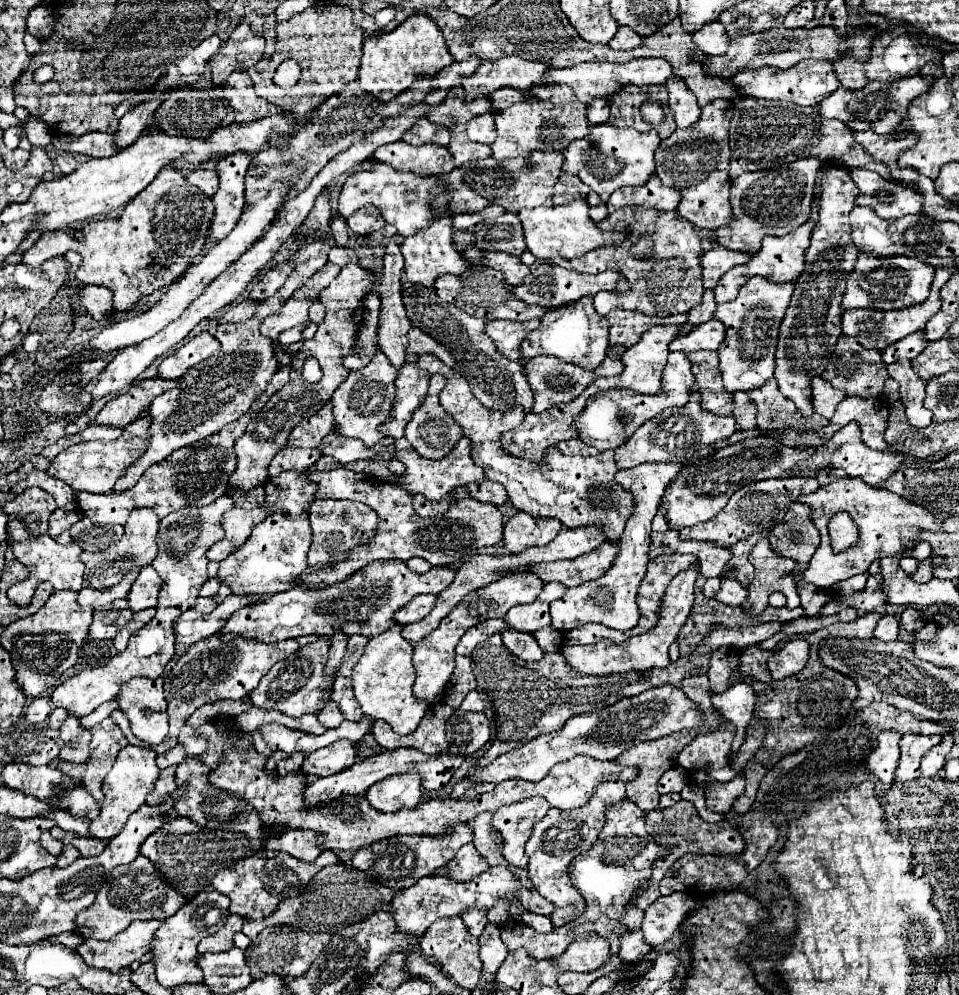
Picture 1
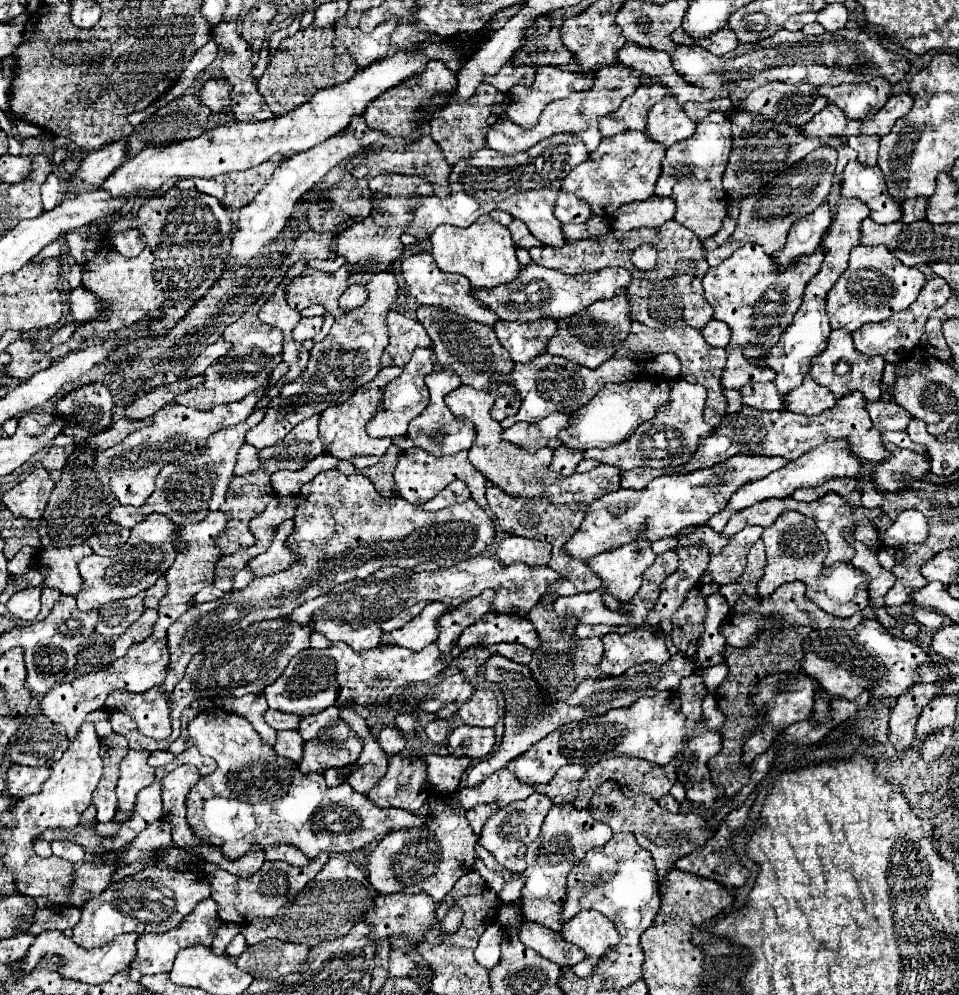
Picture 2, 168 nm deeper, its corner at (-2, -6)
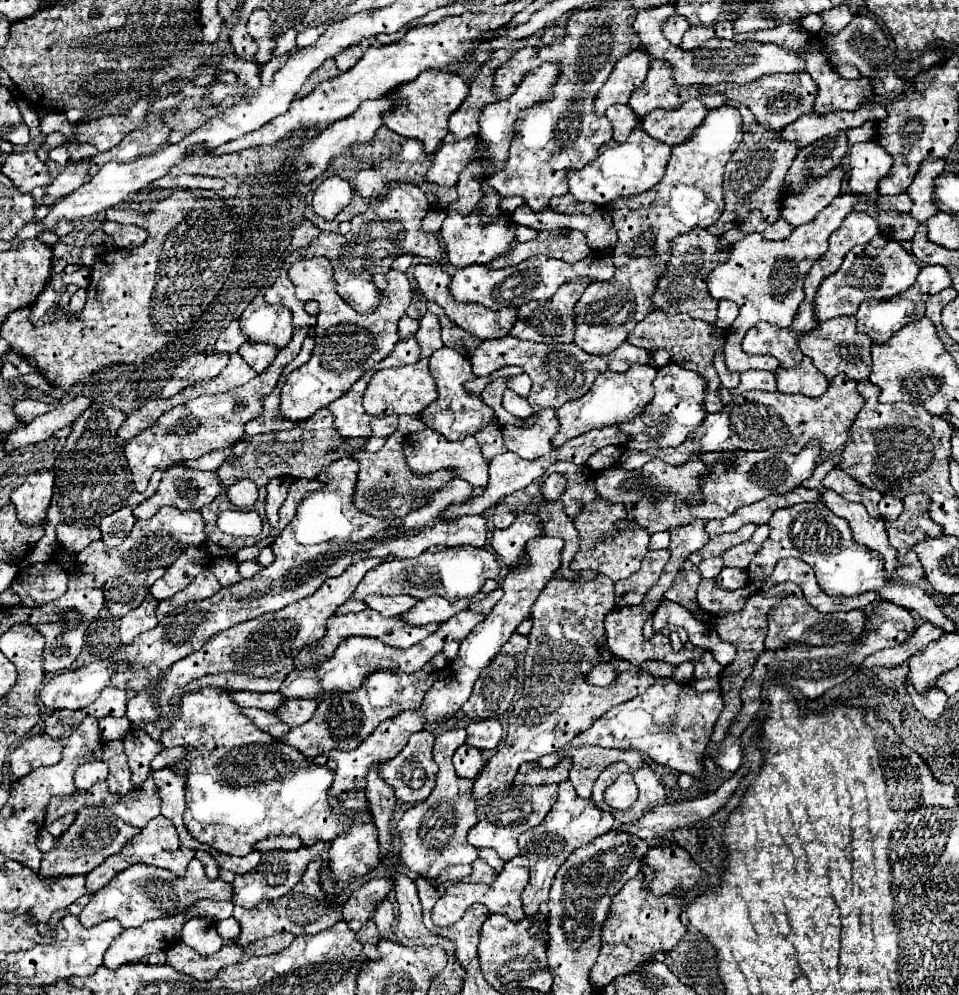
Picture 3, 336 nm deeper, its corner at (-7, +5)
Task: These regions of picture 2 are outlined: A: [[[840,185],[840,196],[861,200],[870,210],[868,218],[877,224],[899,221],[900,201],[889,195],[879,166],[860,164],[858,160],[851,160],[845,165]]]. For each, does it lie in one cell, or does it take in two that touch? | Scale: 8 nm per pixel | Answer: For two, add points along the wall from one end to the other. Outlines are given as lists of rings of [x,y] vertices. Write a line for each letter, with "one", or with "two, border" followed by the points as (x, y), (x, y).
A: one

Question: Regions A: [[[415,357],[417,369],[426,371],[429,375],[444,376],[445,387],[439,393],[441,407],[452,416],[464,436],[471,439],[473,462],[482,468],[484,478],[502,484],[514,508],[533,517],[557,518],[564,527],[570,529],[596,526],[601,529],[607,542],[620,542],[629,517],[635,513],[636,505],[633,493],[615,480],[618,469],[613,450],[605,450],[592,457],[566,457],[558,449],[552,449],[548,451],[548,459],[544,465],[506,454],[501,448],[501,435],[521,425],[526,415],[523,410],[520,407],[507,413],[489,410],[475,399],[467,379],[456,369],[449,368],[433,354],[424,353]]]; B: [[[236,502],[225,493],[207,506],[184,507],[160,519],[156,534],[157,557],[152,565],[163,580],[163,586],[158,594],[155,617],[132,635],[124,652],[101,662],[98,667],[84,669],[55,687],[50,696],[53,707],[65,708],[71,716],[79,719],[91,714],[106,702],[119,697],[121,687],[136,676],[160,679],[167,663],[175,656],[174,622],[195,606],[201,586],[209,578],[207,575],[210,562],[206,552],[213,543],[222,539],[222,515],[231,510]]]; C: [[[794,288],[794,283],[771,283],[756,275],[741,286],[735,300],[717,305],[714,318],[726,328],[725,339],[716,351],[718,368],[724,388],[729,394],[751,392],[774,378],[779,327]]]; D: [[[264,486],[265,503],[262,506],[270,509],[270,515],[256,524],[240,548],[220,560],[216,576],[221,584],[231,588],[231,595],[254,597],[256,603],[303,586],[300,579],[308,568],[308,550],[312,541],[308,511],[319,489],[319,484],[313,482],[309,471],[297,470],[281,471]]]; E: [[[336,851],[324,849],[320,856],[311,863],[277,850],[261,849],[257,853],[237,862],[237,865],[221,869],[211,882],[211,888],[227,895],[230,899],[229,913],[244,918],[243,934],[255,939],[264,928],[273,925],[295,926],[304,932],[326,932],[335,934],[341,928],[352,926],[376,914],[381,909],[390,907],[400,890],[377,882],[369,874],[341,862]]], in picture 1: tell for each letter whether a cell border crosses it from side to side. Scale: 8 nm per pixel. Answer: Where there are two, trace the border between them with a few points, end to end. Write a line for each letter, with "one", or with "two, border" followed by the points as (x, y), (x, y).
A: one
B: one
C: one
D: one
E: two, border (340, 863), (325, 865), (302, 893), (286, 897), (270, 914), (260, 918), (244, 919)

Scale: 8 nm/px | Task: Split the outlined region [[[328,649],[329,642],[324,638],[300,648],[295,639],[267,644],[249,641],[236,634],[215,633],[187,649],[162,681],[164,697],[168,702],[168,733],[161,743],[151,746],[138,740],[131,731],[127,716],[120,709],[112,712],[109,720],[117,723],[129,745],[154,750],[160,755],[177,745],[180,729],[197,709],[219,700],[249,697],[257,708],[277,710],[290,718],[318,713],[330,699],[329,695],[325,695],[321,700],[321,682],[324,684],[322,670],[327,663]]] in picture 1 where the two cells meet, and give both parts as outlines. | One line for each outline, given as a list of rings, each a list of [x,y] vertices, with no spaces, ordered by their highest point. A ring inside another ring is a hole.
[[[215,633],[210,638],[195,642],[177,660],[177,663],[162,681],[164,697],[168,702],[168,733],[157,746],[140,741],[131,731],[129,720],[125,713],[117,709],[111,713],[109,720],[117,723],[129,741],[129,745],[154,750],[157,755],[172,750],[178,743],[180,729],[197,709],[219,700],[241,700],[248,697],[257,688],[263,676],[269,673],[272,666],[280,660],[285,660],[299,648],[295,639],[288,639],[274,644],[249,641],[236,634],[220,635]]]
[[[320,638],[316,642],[299,647],[294,654],[280,660],[267,675],[261,678],[257,688],[248,695],[252,705],[265,710],[277,710],[290,718],[300,718],[309,713],[318,713],[329,701],[329,695],[321,700],[321,682],[324,684],[322,670],[327,663],[329,642]]]

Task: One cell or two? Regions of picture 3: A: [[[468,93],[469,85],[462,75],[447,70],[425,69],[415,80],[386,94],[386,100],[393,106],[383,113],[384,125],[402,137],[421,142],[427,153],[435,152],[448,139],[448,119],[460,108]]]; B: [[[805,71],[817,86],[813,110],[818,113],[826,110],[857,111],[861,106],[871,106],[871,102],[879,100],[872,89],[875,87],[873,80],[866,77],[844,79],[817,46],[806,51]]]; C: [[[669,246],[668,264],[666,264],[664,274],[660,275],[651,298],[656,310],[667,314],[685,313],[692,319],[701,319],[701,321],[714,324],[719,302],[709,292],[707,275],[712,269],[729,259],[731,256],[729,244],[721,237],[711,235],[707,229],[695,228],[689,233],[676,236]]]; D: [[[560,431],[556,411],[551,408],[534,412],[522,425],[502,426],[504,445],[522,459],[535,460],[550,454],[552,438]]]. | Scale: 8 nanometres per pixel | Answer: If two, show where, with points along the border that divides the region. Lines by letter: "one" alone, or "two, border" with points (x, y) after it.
A: one
B: one
C: one
D: one

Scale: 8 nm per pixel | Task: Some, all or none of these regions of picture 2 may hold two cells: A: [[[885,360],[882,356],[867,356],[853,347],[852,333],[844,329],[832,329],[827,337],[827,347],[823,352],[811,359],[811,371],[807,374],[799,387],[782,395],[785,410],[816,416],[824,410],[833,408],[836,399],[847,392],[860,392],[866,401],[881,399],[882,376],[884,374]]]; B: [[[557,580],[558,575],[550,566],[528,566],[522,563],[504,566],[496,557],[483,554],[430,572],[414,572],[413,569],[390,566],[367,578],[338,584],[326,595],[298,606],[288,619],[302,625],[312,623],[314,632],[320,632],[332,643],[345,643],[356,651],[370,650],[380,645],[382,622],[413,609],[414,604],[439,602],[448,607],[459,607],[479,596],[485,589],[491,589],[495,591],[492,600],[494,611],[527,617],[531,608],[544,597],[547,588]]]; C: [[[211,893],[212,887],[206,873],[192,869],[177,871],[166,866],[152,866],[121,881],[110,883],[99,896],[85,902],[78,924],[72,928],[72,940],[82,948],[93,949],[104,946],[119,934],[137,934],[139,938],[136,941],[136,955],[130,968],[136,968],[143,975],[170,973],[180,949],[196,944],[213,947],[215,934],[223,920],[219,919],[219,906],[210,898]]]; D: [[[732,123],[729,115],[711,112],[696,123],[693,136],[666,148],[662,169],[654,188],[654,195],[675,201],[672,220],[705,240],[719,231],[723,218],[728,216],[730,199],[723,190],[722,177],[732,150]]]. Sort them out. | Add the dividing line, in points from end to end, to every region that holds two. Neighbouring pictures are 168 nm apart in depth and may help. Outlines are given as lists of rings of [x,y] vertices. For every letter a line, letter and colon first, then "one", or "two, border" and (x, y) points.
A: two, border (810, 374), (813, 380), (826, 387), (836, 398)
B: one
C: two, border (209, 897), (203, 899), (173, 929), (161, 933), (149, 932), (139, 935)
D: one

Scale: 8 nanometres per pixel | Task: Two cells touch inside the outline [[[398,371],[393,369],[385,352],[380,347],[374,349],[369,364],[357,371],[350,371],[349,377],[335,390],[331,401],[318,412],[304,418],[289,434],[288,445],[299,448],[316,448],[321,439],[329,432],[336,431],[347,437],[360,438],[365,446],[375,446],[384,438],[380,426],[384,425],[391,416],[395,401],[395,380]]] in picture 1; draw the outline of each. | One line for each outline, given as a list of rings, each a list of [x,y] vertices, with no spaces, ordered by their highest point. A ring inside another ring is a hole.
[[[380,347],[374,349],[369,364],[357,371],[350,371],[349,377],[342,382],[331,397],[333,401],[334,431],[347,437],[360,438],[365,446],[375,446],[384,438],[380,426],[391,416],[395,401],[395,380],[398,371],[393,369],[385,352]]]
[[[333,401],[325,402],[321,410],[298,422],[289,434],[288,445],[316,448],[326,434],[334,431],[333,408]]]

